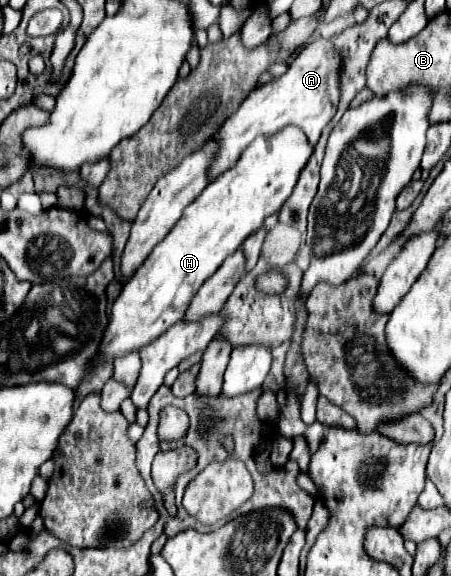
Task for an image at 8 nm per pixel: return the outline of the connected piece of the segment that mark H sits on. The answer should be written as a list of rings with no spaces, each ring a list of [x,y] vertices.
[[[285,126],[273,136],[259,136],[251,142],[239,160],[219,174],[219,178],[215,178],[207,190],[183,210],[181,220],[123,286],[113,304],[111,322],[105,330],[97,360],[139,350],[179,322],[205,278],[211,276],[247,236],[259,230],[267,216],[281,210],[311,154],[313,146],[297,126]]]

